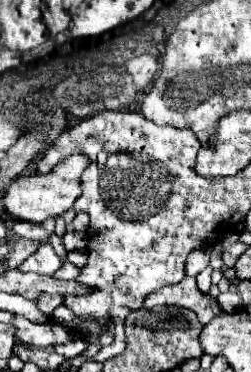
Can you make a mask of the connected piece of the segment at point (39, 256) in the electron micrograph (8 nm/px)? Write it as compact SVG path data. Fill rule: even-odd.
M50 243L40 245L36 253L32 253L18 269L20 271L32 271L32 273L42 273L42 275L54 275L62 267L62 259L54 253Z

